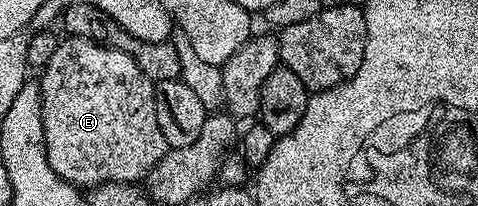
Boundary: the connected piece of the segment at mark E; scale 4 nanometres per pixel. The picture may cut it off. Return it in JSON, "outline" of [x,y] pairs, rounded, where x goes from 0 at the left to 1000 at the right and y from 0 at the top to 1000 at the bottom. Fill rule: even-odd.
{"outline":[[[151,170],[123,204],[117,257],[109,257],[109,296],[100,296],[86,364],[96,772],[134,879],[165,917],[211,888],[289,888],[347,757],[343,646],[335,646],[326,587],[322,403],[268,257]]]}

